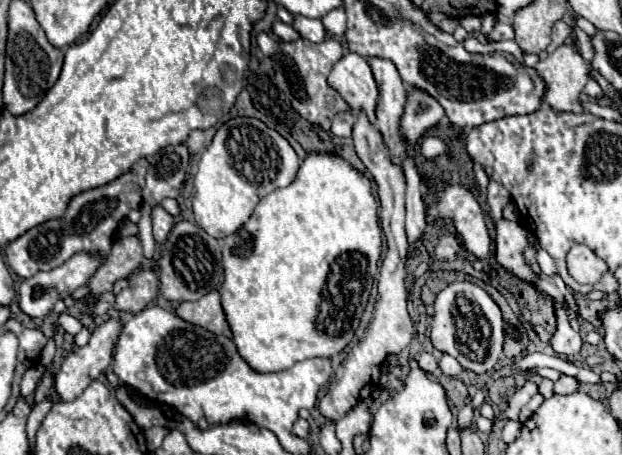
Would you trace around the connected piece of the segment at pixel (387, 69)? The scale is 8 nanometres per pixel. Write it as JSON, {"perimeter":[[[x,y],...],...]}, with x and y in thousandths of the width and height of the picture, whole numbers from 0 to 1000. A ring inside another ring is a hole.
{"perimeter":[[[593,127],[590,136],[593,136],[600,167],[606,176],[606,189],[609,189],[603,281],[613,290],[613,299],[625,325],[629,356],[645,365],[654,343],[654,312],[645,295],[645,255],[648,255],[648,237],[654,224],[651,189],[648,189],[632,136],[609,132],[609,127]]]}

